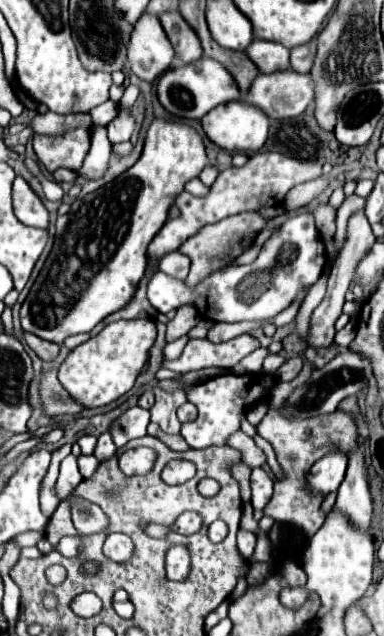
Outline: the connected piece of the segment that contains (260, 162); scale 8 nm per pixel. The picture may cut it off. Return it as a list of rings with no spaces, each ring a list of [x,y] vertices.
[[[253,153],[249,157],[249,161],[243,165],[243,167],[229,167],[225,169],[217,181],[211,185],[211,191],[207,197],[193,197],[189,193],[179,193],[177,199],[175,199],[175,205],[179,207],[181,215],[177,219],[169,219],[161,231],[153,237],[153,241],[149,243],[149,249],[147,249],[147,271],[143,275],[143,279],[139,281],[139,287],[133,295],[133,299],[119,311],[115,311],[113,315],[109,315],[107,319],[100,322],[90,333],[83,333],[83,335],[73,335],[69,337],[69,341],[65,341],[65,345],[69,349],[85,343],[87,339],[94,337],[103,329],[107,323],[111,321],[119,321],[119,319],[137,319],[137,317],[155,317],[157,315],[157,309],[149,305],[147,297],[145,297],[145,289],[147,289],[147,283],[149,279],[153,277],[153,273],[157,271],[157,263],[159,259],[169,253],[169,251],[175,251],[179,249],[181,243],[185,243],[185,239],[189,239],[191,235],[195,235],[201,227],[205,227],[207,223],[217,223],[225,217],[231,217],[231,215],[237,215],[237,213],[243,213],[243,211],[255,211],[259,207],[277,207],[283,203],[283,197],[287,195],[287,191],[299,183],[305,183],[305,181],[311,181],[311,179],[317,179],[321,177],[321,165],[319,163],[299,163],[291,157],[285,157],[281,153]]]

